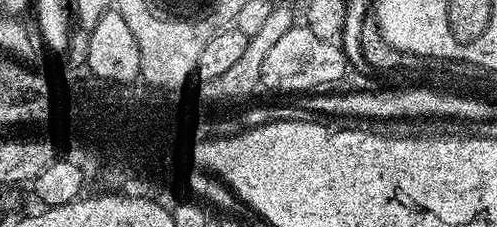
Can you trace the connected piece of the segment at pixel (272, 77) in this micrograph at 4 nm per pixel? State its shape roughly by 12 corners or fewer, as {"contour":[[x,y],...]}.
{"contour":[[296,25],[261,65],[271,91],[315,93],[349,72],[346,53]]}

